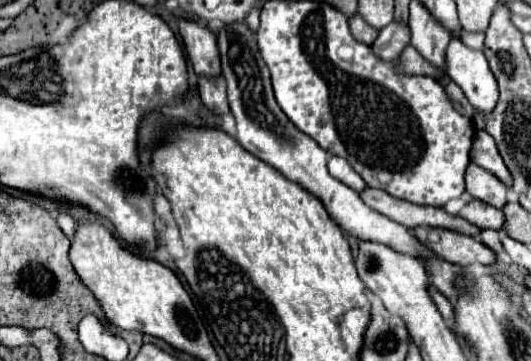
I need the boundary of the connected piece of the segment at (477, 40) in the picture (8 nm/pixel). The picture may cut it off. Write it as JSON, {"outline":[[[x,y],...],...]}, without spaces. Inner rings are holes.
{"outline":[[[462,32],[462,42],[474,50],[482,50],[484,46],[484,34],[470,34],[470,32]]]}

